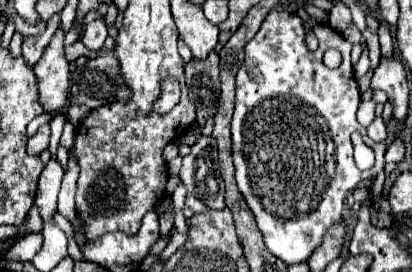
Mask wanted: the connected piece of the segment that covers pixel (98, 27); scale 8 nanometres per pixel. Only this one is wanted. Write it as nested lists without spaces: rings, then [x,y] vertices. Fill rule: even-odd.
[[[93,20],[85,28],[85,36],[81,42],[89,48],[89,52],[99,52],[103,48],[103,42],[107,38],[107,26],[103,20]]]

